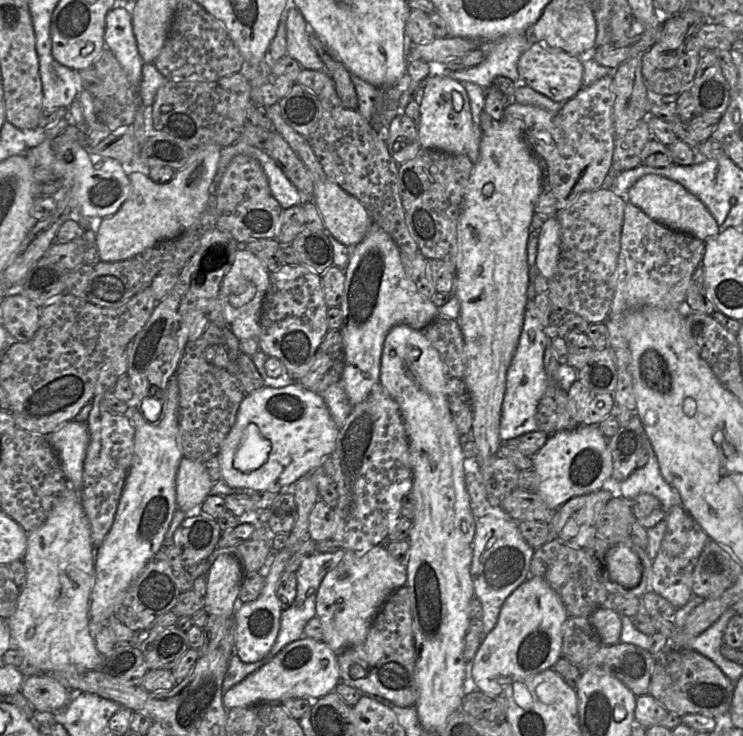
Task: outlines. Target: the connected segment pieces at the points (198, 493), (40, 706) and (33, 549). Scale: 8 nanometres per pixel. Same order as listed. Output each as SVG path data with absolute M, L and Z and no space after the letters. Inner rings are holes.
M183 457L176 474L177 508L184 513L198 510L213 485L203 463Z
M50 675L26 677L21 692L37 712L52 713L64 710L74 695Z
M69 484L68 490L52 508L45 522L28 532L27 549L22 559L26 566L27 581L20 592L14 614L5 619L13 646L22 653L25 661L39 672L54 672L68 667L100 670L103 656L95 645L90 631L88 602L95 583L95 546L92 542L90 523L81 501L81 491Z

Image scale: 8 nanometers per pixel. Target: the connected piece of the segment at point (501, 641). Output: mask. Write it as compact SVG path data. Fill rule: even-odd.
M530 576L505 600L496 626L481 641L470 665L476 689L486 695L504 696L511 683L553 667L562 656L563 625L568 618L560 596L549 583Z

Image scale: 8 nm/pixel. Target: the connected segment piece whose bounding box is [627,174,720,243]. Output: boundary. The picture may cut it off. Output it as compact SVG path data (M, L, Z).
M655 174L642 176L629 189L627 200L642 209L651 219L672 230L701 239L704 243L708 238L720 233L719 225L703 202L680 183L664 176Z

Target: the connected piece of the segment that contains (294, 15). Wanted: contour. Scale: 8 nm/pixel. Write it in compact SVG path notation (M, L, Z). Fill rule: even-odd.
M296 7L291 8L287 16L286 48L286 55L298 61L302 68L326 70L324 62L308 39L306 20Z

